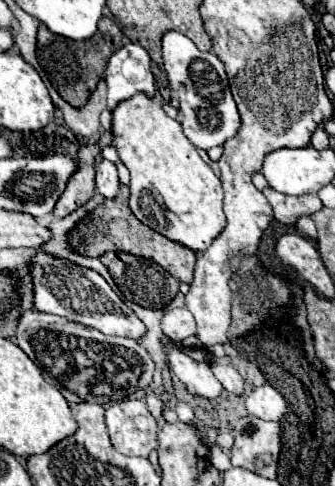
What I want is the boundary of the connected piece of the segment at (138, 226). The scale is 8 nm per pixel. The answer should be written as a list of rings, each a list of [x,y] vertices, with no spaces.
[[[121,187],[115,199],[105,199],[93,213],[89,213],[73,231],[71,231],[71,245],[85,255],[99,257],[105,251],[127,251],[139,257],[153,259],[159,263],[165,271],[169,271],[175,279],[181,283],[191,283],[193,279],[193,265],[197,259],[197,251],[189,251],[189,247],[181,247],[181,243],[173,243],[171,239],[165,239],[165,235],[153,231],[151,227],[145,227],[131,211],[129,211],[129,189]]]

